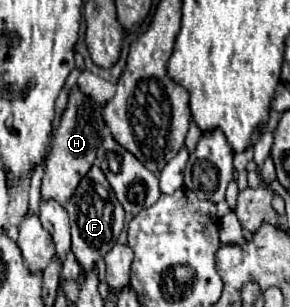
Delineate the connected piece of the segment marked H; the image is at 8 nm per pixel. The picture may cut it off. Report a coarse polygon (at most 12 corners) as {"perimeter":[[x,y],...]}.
{"perimeter":[[75,88],[53,136],[41,198],[65,204],[93,166],[101,106]]}

